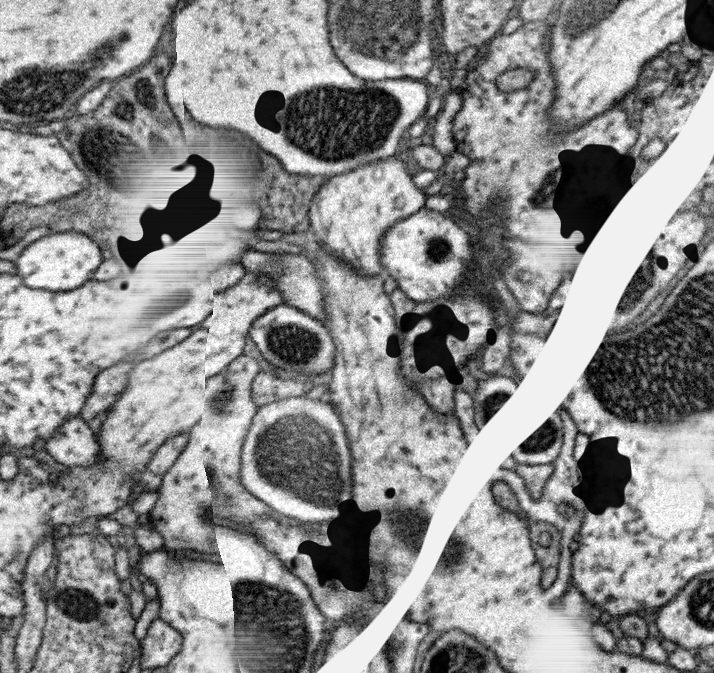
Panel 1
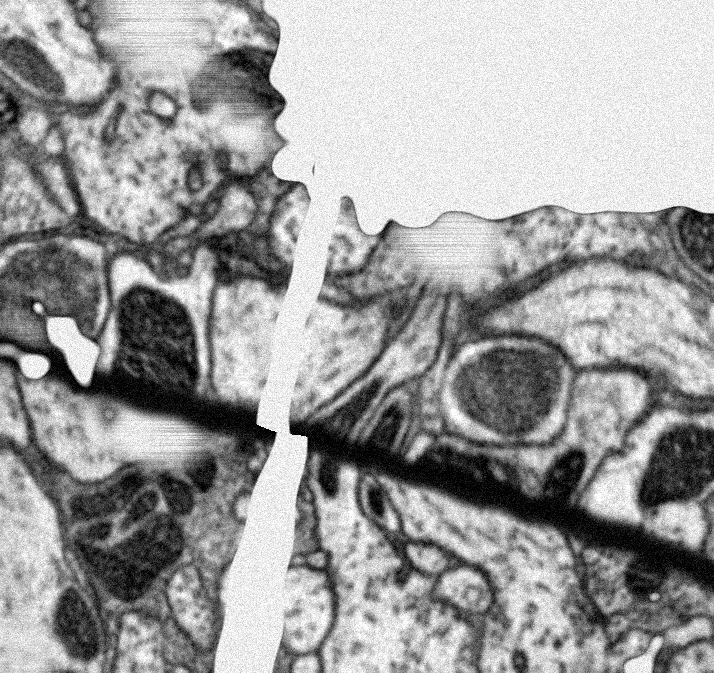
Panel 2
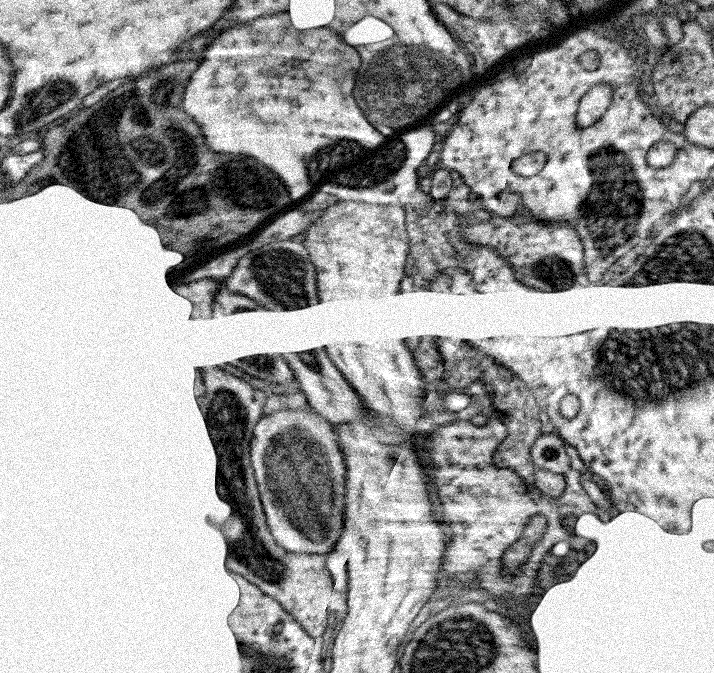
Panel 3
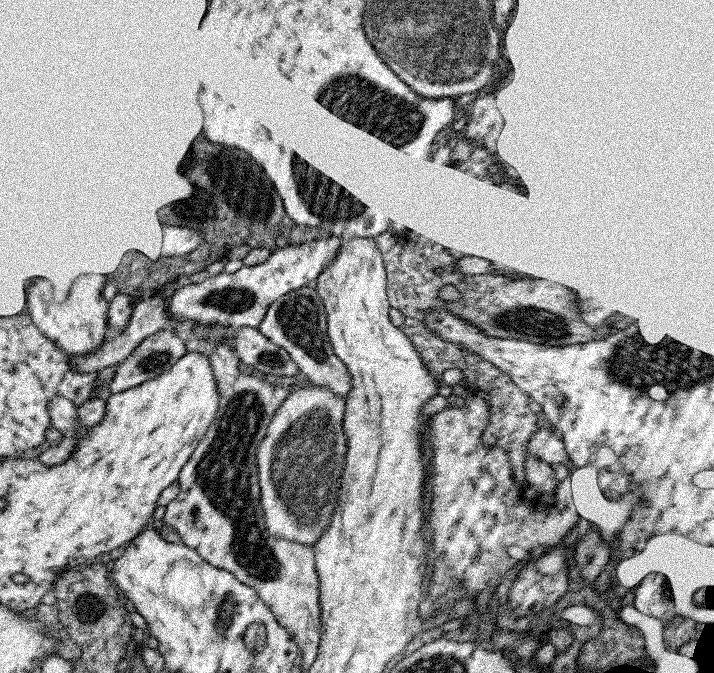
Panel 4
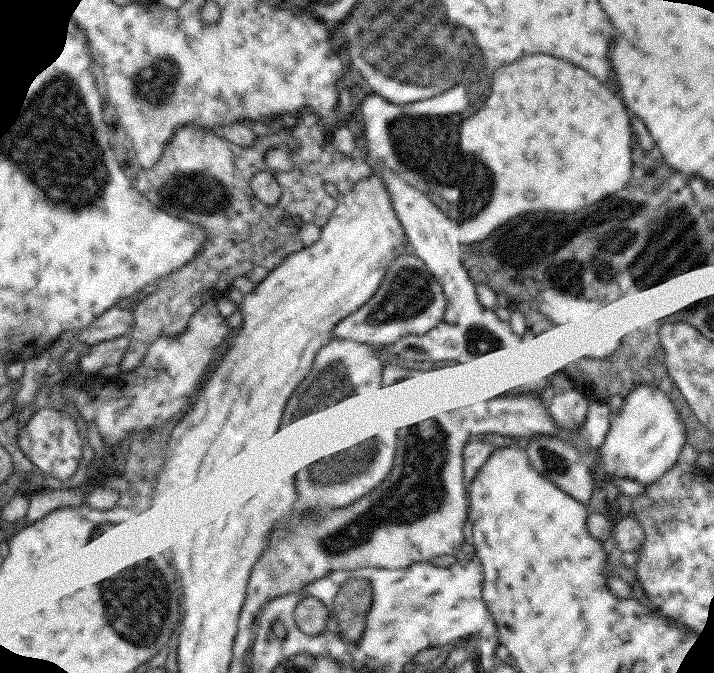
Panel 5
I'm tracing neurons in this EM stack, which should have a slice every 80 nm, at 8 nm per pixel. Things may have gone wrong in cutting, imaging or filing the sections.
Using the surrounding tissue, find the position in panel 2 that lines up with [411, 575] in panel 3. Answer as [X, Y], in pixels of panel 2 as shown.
[626, 279]

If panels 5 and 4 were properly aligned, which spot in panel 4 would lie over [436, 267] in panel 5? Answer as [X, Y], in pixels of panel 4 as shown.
[293, 284]

